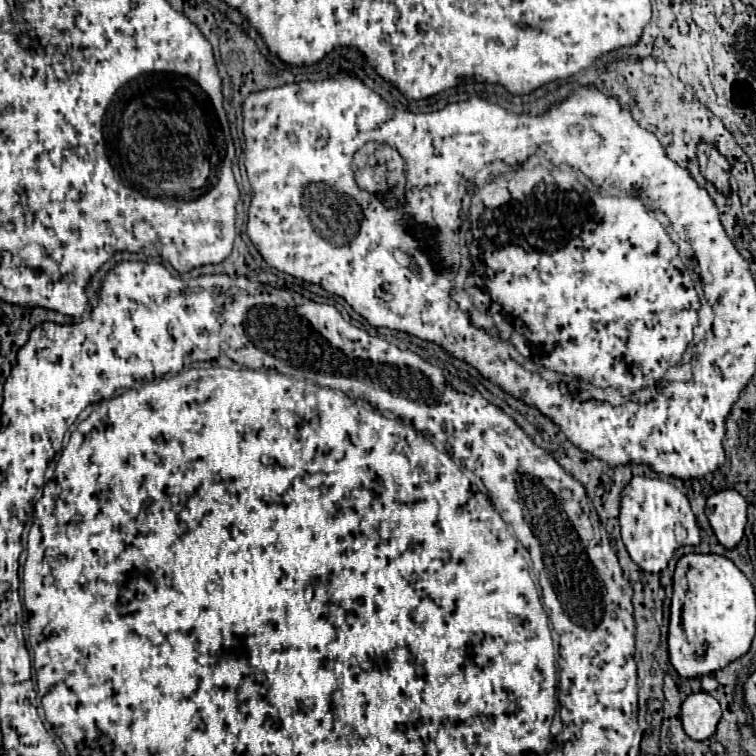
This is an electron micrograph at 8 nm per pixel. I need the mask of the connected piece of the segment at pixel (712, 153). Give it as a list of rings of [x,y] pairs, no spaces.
[[[708,142],[698,144],[698,162],[700,170],[706,180],[710,180],[720,192],[730,192],[730,182],[728,182],[728,172],[730,164],[728,160]]]

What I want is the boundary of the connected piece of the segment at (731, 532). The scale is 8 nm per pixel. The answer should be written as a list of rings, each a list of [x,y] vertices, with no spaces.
[[[722,490],[706,500],[706,516],[718,542],[732,550],[740,544],[746,528],[746,500],[736,490]]]

